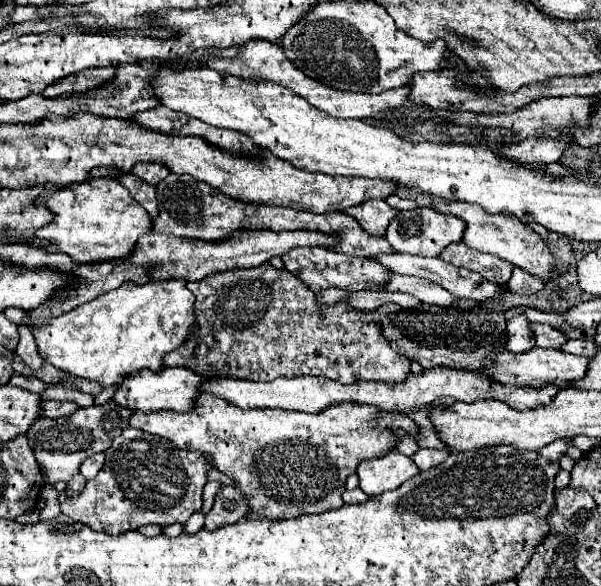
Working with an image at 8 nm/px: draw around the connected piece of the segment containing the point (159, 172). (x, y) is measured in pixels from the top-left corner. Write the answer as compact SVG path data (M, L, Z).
M137 163L137 165L133 165L131 171L151 185L157 185L159 181L163 181L169 175L169 169L163 163Z

